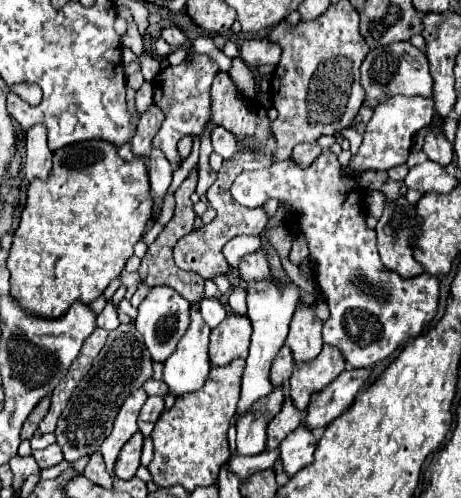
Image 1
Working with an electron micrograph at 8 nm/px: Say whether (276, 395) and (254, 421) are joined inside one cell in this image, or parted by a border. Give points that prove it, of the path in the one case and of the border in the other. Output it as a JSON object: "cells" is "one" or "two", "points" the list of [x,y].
{"cells":"one","points":[[271,413]]}

